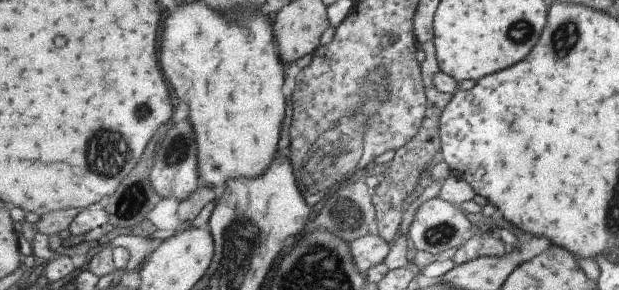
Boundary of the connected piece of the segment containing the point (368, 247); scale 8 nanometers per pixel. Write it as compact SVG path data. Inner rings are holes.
M375 232L369 233L351 243L353 249L353 259L357 261L357 266L361 273L366 274L368 269L383 263L387 255L391 253L392 243L385 241L381 235Z

